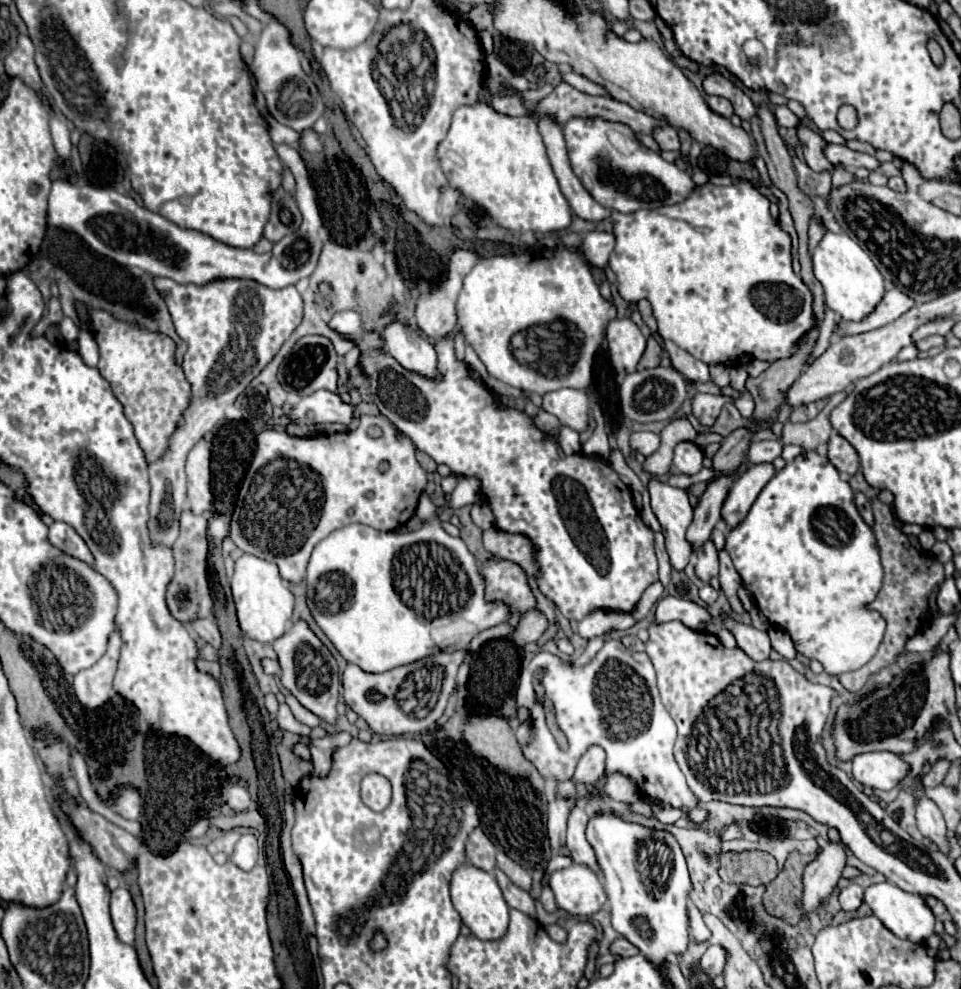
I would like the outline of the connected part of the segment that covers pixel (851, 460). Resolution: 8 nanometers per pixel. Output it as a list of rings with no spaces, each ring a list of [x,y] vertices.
[[[832,434],[828,442],[828,460],[836,466],[838,472],[854,476],[858,470],[858,454],[850,446],[848,440],[844,440],[840,434]]]

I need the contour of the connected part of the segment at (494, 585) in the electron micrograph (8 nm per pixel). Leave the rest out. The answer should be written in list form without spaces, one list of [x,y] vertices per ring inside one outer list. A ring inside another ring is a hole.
[[[504,558],[480,562],[480,576],[486,584],[486,600],[506,604],[510,614],[526,614],[536,606],[526,572],[516,562]]]

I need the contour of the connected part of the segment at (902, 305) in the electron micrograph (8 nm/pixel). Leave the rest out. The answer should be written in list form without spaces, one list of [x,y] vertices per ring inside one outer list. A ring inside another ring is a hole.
[[[892,288],[886,292],[886,298],[878,304],[878,310],[874,310],[874,314],[870,314],[870,318],[864,318],[862,322],[844,322],[840,320],[840,332],[842,334],[860,334],[860,332],[868,332],[880,326],[886,326],[890,322],[894,322],[896,318],[900,318],[904,312],[908,312],[916,302],[906,296],[902,290]]]

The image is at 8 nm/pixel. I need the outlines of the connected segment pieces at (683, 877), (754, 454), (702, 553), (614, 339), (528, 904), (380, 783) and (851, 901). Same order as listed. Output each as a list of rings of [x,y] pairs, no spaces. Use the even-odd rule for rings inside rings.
[[[604,814],[604,816],[592,818],[588,822],[586,836],[588,836],[588,842],[594,846],[598,864],[602,868],[602,884],[604,884],[604,890],[606,890],[606,896],[608,896],[608,902],[612,908],[614,930],[618,934],[622,934],[626,940],[630,940],[642,952],[642,956],[648,962],[656,964],[658,968],[664,966],[668,954],[680,956],[682,952],[686,952],[688,942],[690,942],[688,898],[692,892],[692,884],[688,878],[686,860],[682,856],[678,842],[674,840],[674,836],[670,836],[666,832],[648,830],[648,828],[632,824],[632,822],[624,822],[616,814]],[[650,838],[662,840],[672,851],[672,874],[664,886],[662,896],[654,896],[648,892],[648,888],[642,884],[642,878],[636,868],[636,862],[638,862],[636,852],[638,852],[640,844],[644,844]],[[644,918],[646,918],[646,938],[640,934],[640,922]]]
[[[764,440],[764,442],[754,442],[748,452],[748,462],[750,464],[760,464],[760,462],[772,462],[782,454],[782,442],[778,440]]]
[[[712,540],[704,542],[704,546],[696,552],[696,576],[704,582],[710,582],[710,578],[718,576],[718,568],[720,568],[720,560],[718,560],[718,548],[714,546]]]
[[[616,318],[608,324],[608,348],[614,372],[630,374],[644,354],[646,338],[630,318]]]
[[[494,868],[494,876],[496,876],[498,884],[500,884],[500,890],[502,890],[502,894],[504,894],[506,904],[508,904],[510,908],[516,908],[516,910],[524,912],[524,914],[526,914],[526,916],[530,916],[530,918],[536,918],[534,900],[530,898],[530,894],[526,894],[522,888],[514,886],[514,884],[510,882],[510,878],[508,878],[502,870]]]
[[[368,774],[362,780],[362,800],[372,810],[384,810],[390,804],[392,798],[392,786],[390,782],[380,774]]]
[[[850,884],[840,892],[840,904],[844,912],[858,910],[862,902],[864,902],[864,888],[860,888],[858,884]]]

